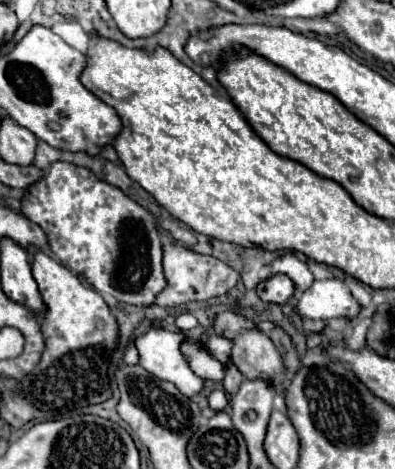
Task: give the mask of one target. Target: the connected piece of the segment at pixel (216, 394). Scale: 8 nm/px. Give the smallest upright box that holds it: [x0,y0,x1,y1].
[208,389,228,411]

